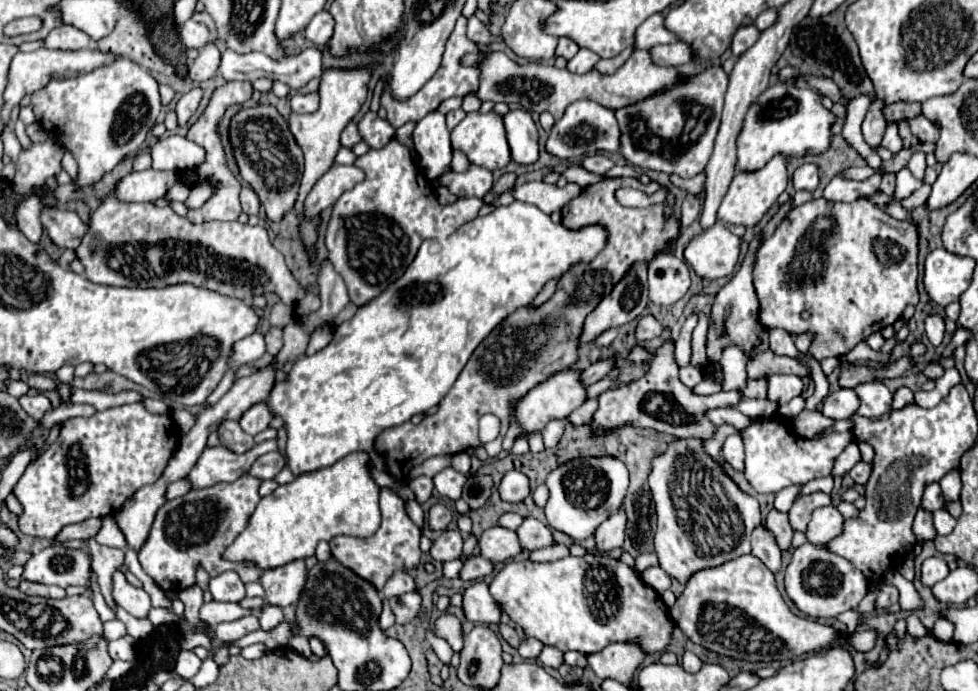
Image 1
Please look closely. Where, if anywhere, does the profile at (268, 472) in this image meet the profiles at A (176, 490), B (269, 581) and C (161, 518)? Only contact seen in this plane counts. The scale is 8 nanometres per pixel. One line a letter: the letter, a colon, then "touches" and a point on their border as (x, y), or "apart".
A: apart
B: apart
C: touches (254, 477)

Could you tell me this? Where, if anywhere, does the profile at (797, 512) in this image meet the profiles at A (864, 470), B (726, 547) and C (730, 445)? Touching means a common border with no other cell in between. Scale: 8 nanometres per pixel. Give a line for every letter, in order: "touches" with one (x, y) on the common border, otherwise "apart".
A: apart
B: apart
C: apart

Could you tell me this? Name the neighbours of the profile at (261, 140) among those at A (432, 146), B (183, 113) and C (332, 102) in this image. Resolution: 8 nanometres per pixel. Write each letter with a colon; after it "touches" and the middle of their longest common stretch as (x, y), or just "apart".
A: apart
B: apart
C: touches (303, 159)

